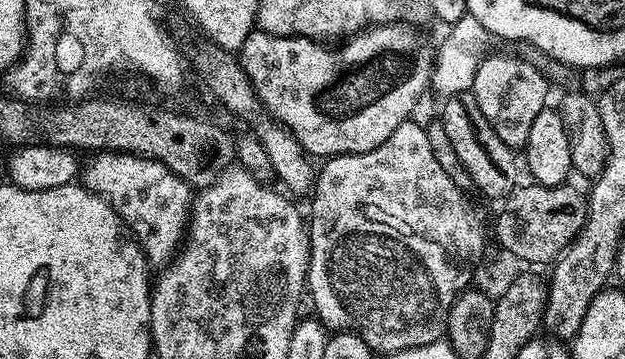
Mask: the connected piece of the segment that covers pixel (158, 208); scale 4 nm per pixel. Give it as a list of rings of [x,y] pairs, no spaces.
[[[97,152],[89,163],[83,166],[83,185],[92,194],[99,194],[117,217],[125,224],[126,230],[135,239],[145,254],[150,267],[165,268],[176,259],[187,234],[191,217],[191,187],[175,172],[141,154],[120,152]]]

